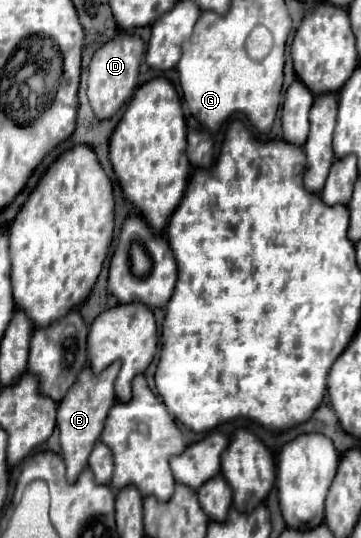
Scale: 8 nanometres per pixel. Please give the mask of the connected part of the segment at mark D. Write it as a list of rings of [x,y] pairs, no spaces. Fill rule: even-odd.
[[[119,31],[107,45],[95,51],[89,67],[87,97],[97,119],[111,119],[133,97],[133,91],[137,89],[139,83],[139,65],[143,53],[145,53],[143,41],[137,35],[125,31]]]

